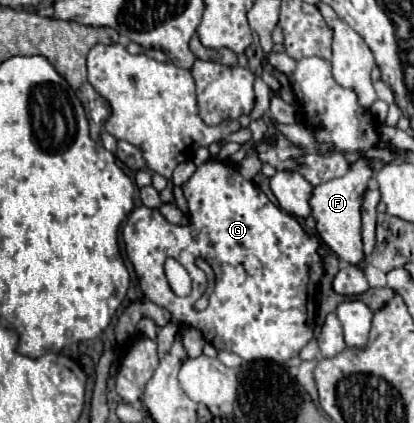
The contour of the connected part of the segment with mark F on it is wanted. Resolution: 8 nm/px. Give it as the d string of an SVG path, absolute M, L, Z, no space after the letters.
M362 158L350 166L350 170L344 174L344 178L336 178L336 180L316 186L312 200L310 200L312 216L316 220L316 232L318 232L320 240L332 252L336 252L336 256L340 260L344 260L360 270L366 268L362 238L360 238L360 204L362 204L364 192L368 188L370 176L372 176L372 168L368 166L368 160Z

